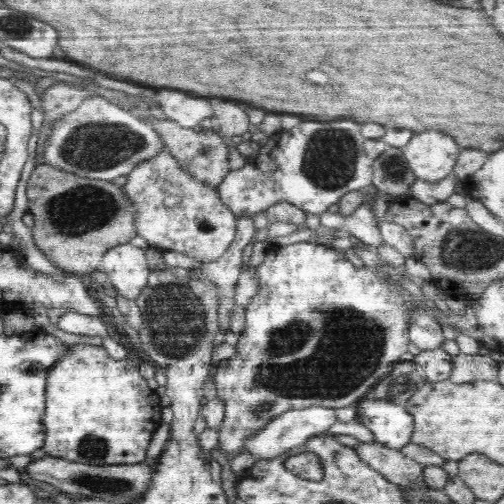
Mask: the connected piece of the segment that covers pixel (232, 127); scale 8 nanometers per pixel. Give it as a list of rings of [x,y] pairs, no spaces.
[[[213,100],[214,117],[219,120],[219,132],[226,137],[243,135],[248,132],[248,114],[244,112],[245,106],[236,102]]]

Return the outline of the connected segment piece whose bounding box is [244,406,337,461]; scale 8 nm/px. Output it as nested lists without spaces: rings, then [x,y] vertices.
[[[308,406],[308,408],[294,408],[294,410],[288,410],[276,418],[272,418],[270,424],[264,426],[264,430],[260,430],[256,435],[251,435],[245,440],[244,451],[255,456],[256,461],[268,460],[276,458],[284,452],[288,452],[296,446],[302,446],[310,438],[315,435],[318,436],[325,431],[328,431],[331,426],[334,426],[337,422],[336,409],[329,409],[323,406]]]

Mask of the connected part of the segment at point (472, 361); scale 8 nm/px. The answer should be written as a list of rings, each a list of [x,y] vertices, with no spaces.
[[[459,353],[454,356],[454,366],[450,374],[450,382],[469,384],[488,380],[497,381],[500,364],[486,355],[466,355]]]

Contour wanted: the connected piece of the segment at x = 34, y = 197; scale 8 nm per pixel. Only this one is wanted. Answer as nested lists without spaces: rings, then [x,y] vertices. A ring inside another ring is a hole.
[[[47,164],[36,166],[27,180],[27,212],[33,216],[31,234],[38,250],[63,271],[86,277],[100,267],[104,253],[113,246],[126,244],[137,235],[134,217],[136,209],[123,193],[122,187],[108,180],[92,180],[74,176]]]

